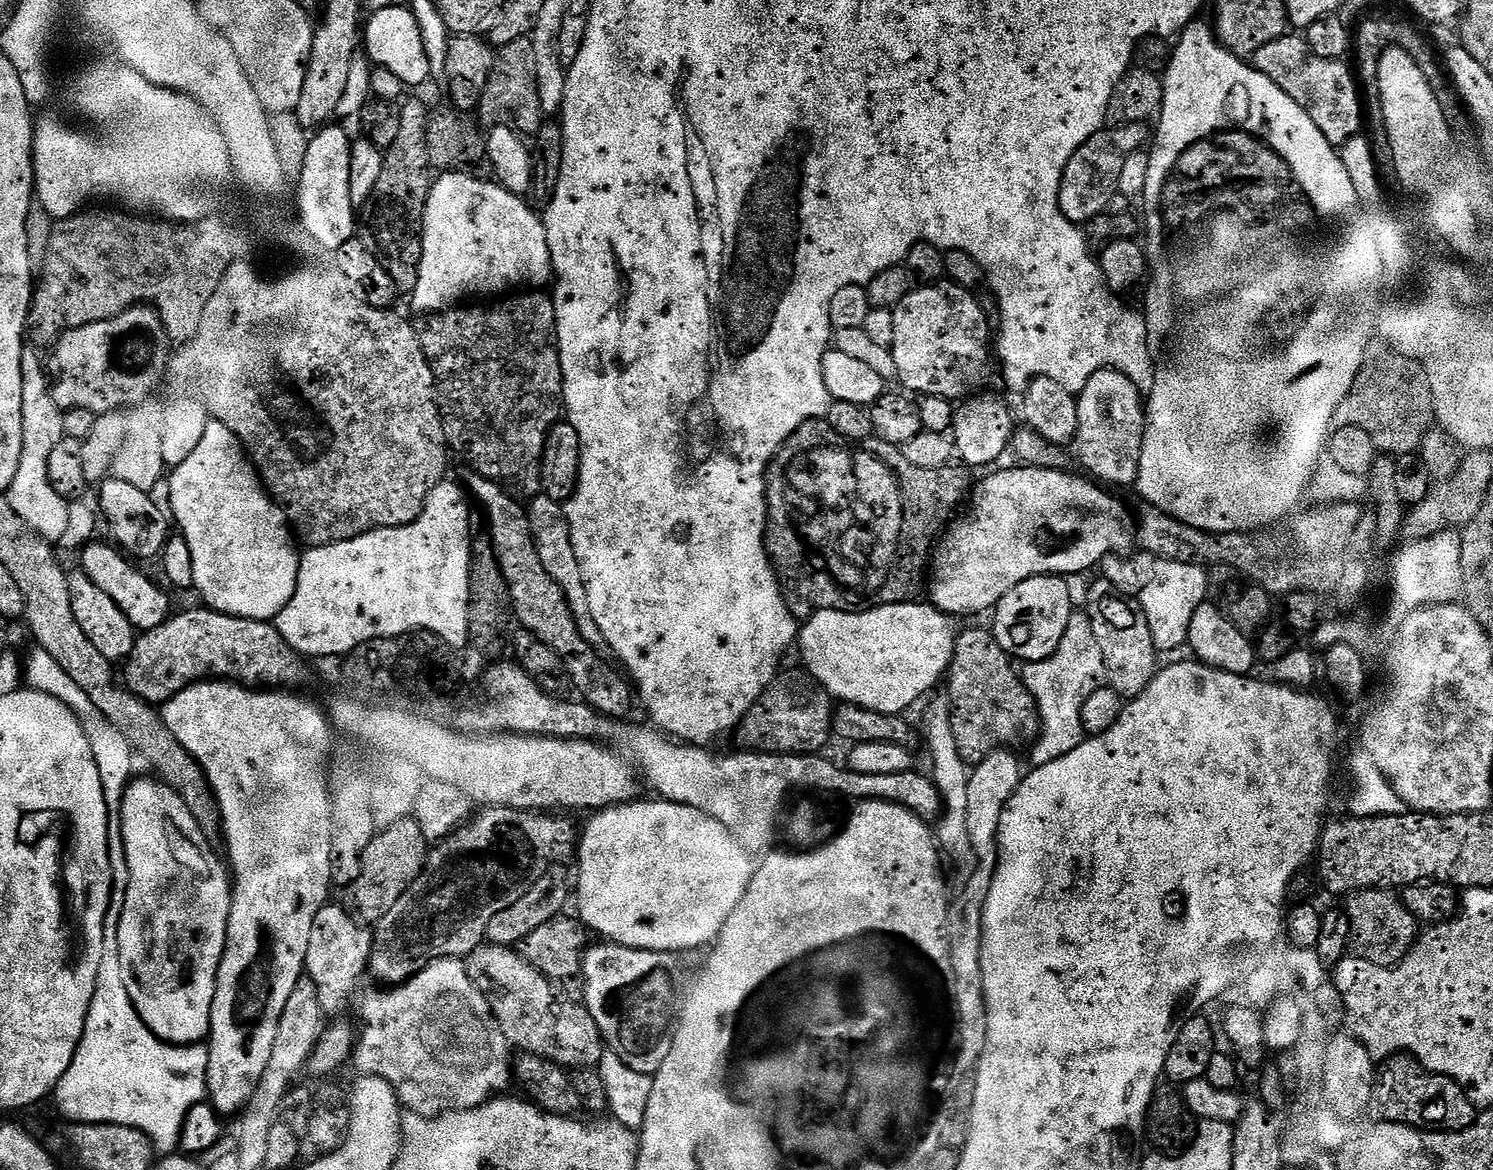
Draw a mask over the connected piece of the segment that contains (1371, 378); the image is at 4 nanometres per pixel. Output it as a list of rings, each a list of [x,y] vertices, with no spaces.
[[[1376,338],[1369,343],[1362,370],[1358,370],[1358,378],[1354,378],[1350,394],[1342,398],[1332,423],[1336,428],[1359,426],[1370,434],[1377,453],[1399,458],[1411,456],[1419,449],[1422,438],[1433,427],[1435,419],[1436,407],[1426,370],[1422,370],[1414,358],[1398,354],[1398,350]]]

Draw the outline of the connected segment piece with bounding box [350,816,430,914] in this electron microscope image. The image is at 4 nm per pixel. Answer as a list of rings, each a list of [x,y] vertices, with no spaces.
[[[411,816],[379,829],[370,846],[366,846],[360,877],[350,885],[350,892],[356,895],[357,906],[364,912],[387,912],[392,903],[418,878],[428,858],[429,847],[429,841],[422,834],[422,826],[418,826]]]

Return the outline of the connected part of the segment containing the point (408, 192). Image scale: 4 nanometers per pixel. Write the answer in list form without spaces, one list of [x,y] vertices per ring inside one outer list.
[[[408,100],[403,101],[400,108],[400,117],[402,118],[402,127],[398,130],[398,139],[394,141],[394,146],[390,146],[383,153],[384,161],[382,162],[382,174],[378,177],[378,182],[375,183],[373,192],[368,198],[368,202],[362,208],[362,228],[366,233],[367,239],[370,241],[372,248],[378,254],[378,258],[382,262],[382,266],[386,266],[386,274],[390,274],[390,278],[394,278],[397,289],[401,293],[411,294],[414,290],[414,286],[418,282],[418,270],[420,269],[420,263],[422,262],[422,234],[424,233],[424,211],[426,210],[426,202],[428,201],[428,195],[432,189],[434,183],[434,172],[428,162],[428,143],[426,142],[426,126],[428,125],[428,117],[430,115],[430,109],[423,104],[420,100]]]

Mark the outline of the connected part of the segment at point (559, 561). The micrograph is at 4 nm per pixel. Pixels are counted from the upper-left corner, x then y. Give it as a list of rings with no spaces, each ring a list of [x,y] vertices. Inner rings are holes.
[[[541,494],[531,497],[527,501],[526,507],[534,546],[538,550],[538,558],[542,558],[542,566],[546,566],[546,574],[550,574],[550,578],[554,582],[558,582],[558,586],[562,586],[564,597],[576,619],[576,625],[582,638],[586,638],[586,642],[590,642],[590,646],[594,646],[598,650],[607,649],[606,638],[602,634],[598,622],[594,622],[594,618],[590,614],[590,598],[586,594],[586,586],[582,582],[582,566],[574,554],[570,522],[568,515],[564,513],[564,504]]]

